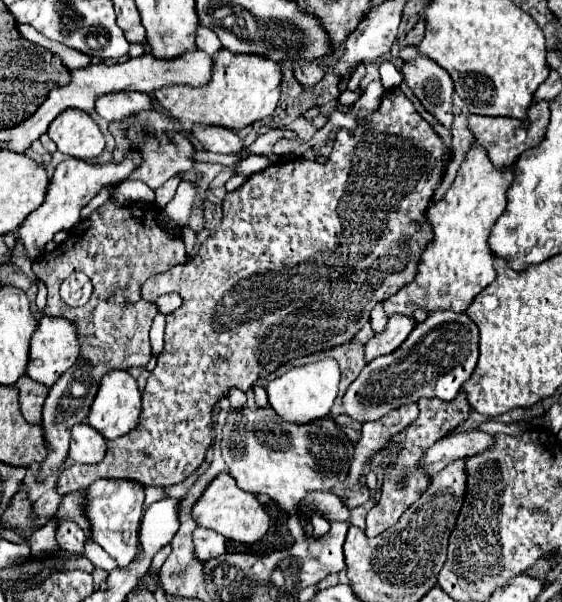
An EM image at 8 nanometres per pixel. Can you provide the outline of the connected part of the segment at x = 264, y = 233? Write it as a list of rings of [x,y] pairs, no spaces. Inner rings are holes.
[[[395,88],[395,90],[387,90],[377,114],[371,120],[367,120],[361,128],[339,130],[335,144],[333,144],[333,152],[331,152],[329,160],[325,162],[325,166],[319,162],[305,160],[305,158],[297,158],[293,162],[283,160],[283,162],[271,164],[263,172],[249,176],[241,188],[237,188],[235,192],[229,192],[223,202],[223,222],[215,228],[213,236],[209,240],[205,240],[205,244],[199,250],[199,256],[191,258],[187,264],[173,266],[163,274],[155,274],[153,278],[149,278],[143,284],[141,296],[145,300],[155,302],[165,292],[177,292],[183,298],[183,304],[167,316],[165,348],[159,354],[157,368],[151,372],[151,376],[147,380],[147,386],[143,392],[143,412],[141,412],[141,420],[139,420],[137,428],[133,428],[123,438],[109,440],[107,442],[107,456],[101,462],[97,462],[93,466],[79,466],[79,464],[69,466],[59,478],[59,492],[69,494],[75,490],[87,488],[99,478],[127,478],[127,480],[141,482],[145,486],[171,486],[171,484],[185,480],[185,476],[189,476],[205,460],[205,452],[207,452],[209,444],[213,442],[209,414],[211,414],[213,406],[217,404],[217,400],[221,396],[225,396],[231,386],[247,390],[251,384],[255,384],[257,378],[271,374],[287,360],[295,360],[295,358],[313,354],[313,352],[349,342],[363,328],[363,324],[369,322],[369,312],[373,310],[373,306],[379,300],[393,296],[395,292],[399,292],[399,288],[403,288],[405,284],[409,284],[415,278],[419,254],[425,248],[425,244],[431,240],[431,228],[425,222],[423,214],[429,208],[433,192],[437,190],[437,186],[441,182],[441,170],[443,170],[447,154],[449,154],[449,150],[443,146],[441,138],[433,132],[433,128],[421,118],[421,114],[415,110],[413,102],[399,88]]]

